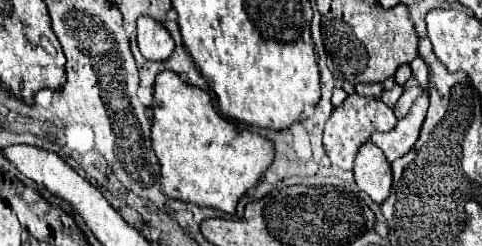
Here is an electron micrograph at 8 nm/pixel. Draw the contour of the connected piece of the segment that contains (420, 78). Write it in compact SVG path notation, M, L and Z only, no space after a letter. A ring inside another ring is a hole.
M417 56L413 62L411 62L411 70L413 70L413 76L417 78L417 82L427 88L427 64Z

